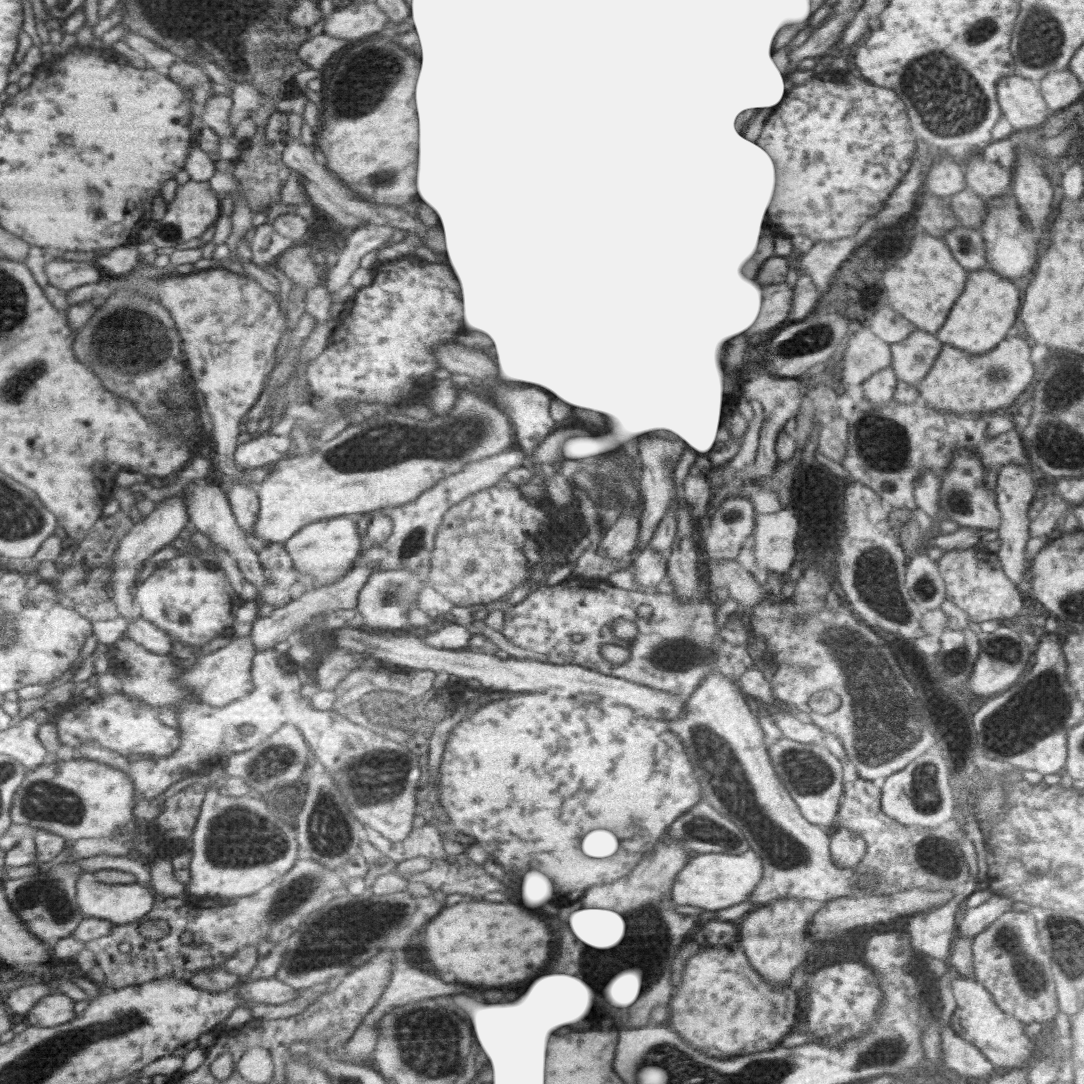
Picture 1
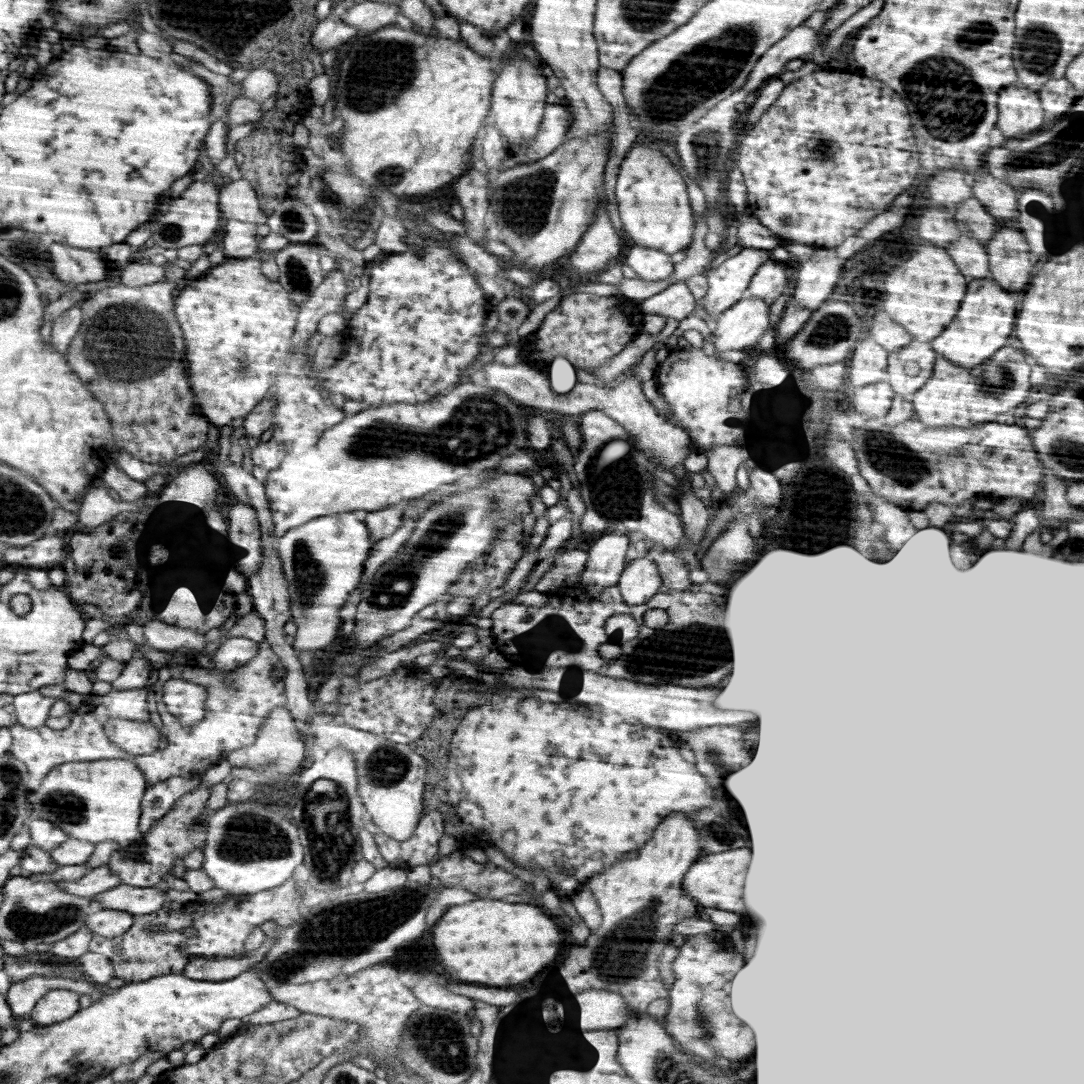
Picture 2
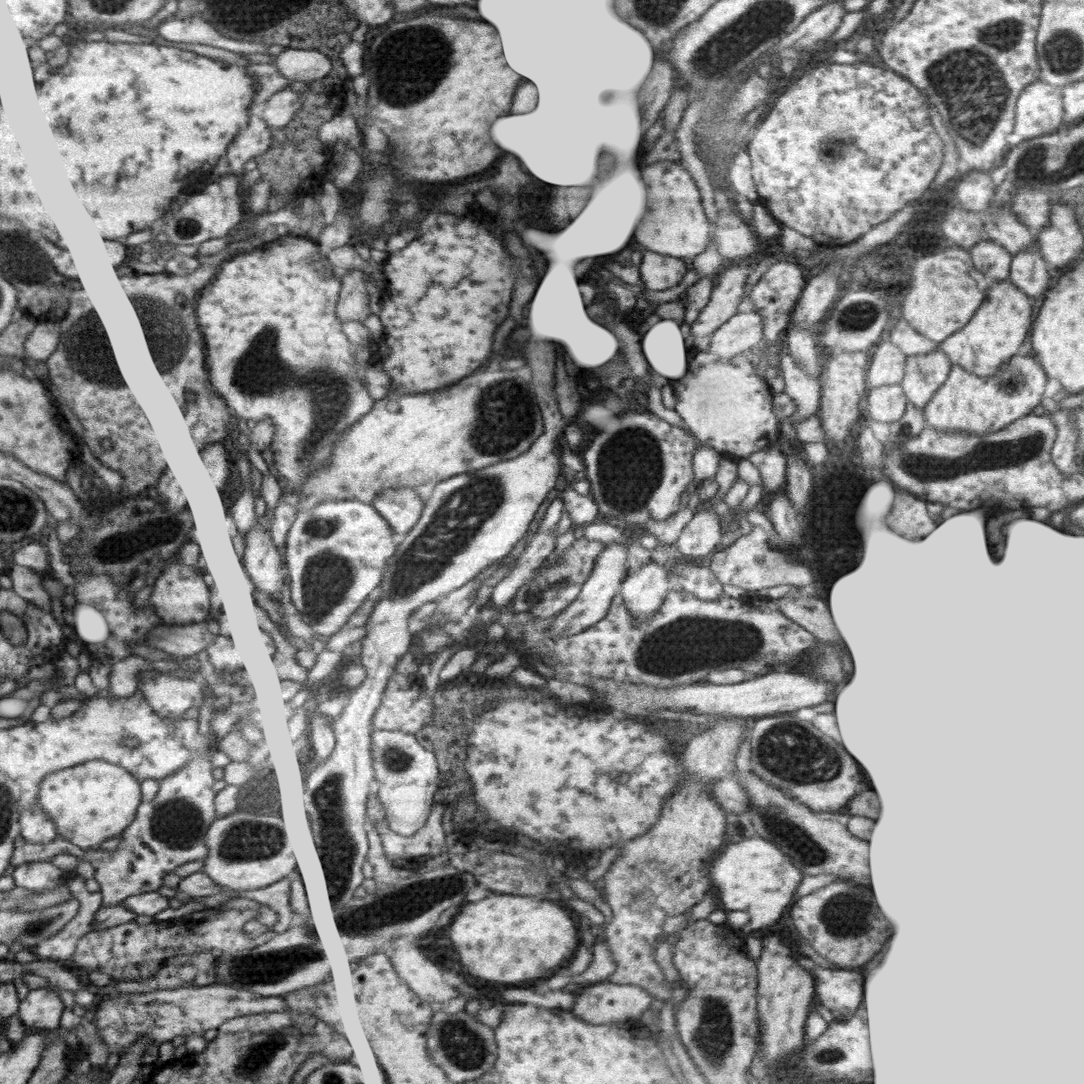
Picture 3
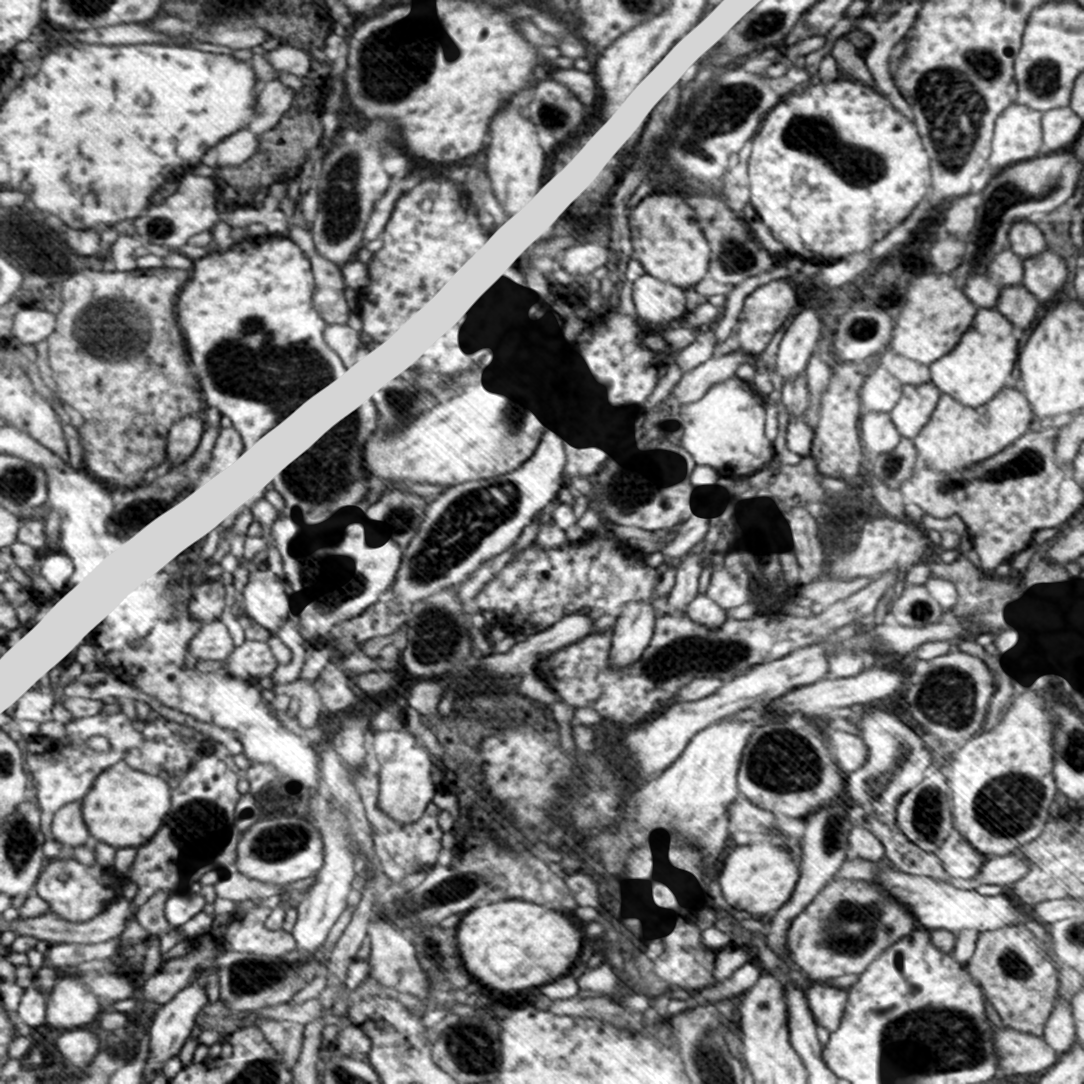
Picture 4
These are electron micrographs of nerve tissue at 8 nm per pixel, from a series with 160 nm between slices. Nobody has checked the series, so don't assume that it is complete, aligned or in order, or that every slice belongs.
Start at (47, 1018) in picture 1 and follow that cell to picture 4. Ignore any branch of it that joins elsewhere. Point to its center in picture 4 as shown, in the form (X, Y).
(71, 1004)

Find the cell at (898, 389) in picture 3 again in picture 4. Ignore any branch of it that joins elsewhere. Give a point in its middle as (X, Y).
(879, 434)

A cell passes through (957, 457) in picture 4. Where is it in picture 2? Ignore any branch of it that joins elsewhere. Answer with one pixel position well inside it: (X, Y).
(956, 397)

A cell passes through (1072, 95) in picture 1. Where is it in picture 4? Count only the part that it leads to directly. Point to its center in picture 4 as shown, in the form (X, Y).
(1060, 126)

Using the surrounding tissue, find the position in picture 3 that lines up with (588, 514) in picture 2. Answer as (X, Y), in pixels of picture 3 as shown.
(602, 509)

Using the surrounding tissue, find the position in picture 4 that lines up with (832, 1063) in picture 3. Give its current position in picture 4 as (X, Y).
(822, 1076)

